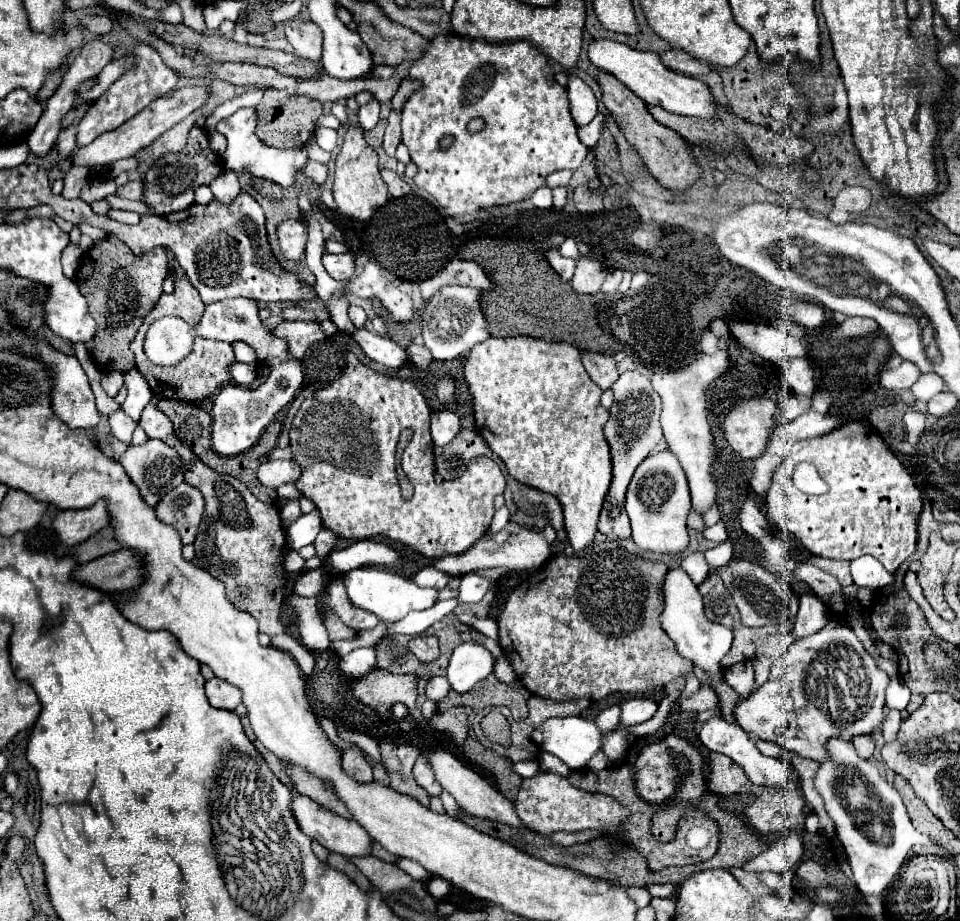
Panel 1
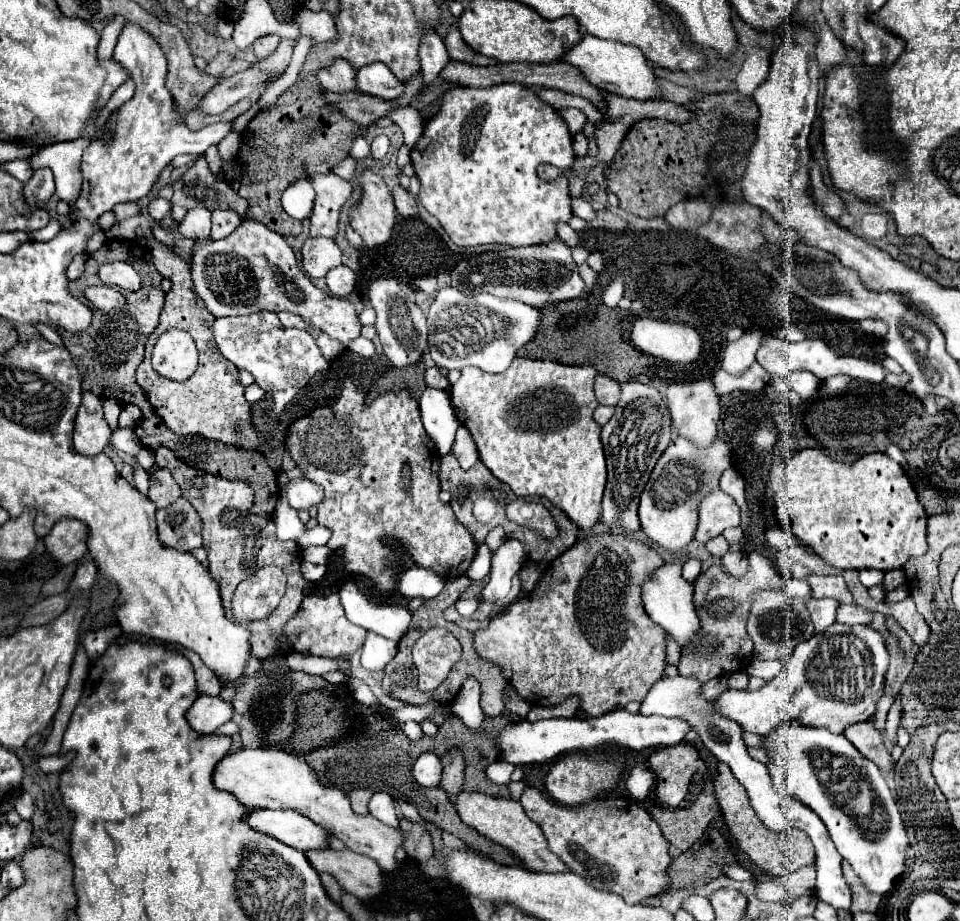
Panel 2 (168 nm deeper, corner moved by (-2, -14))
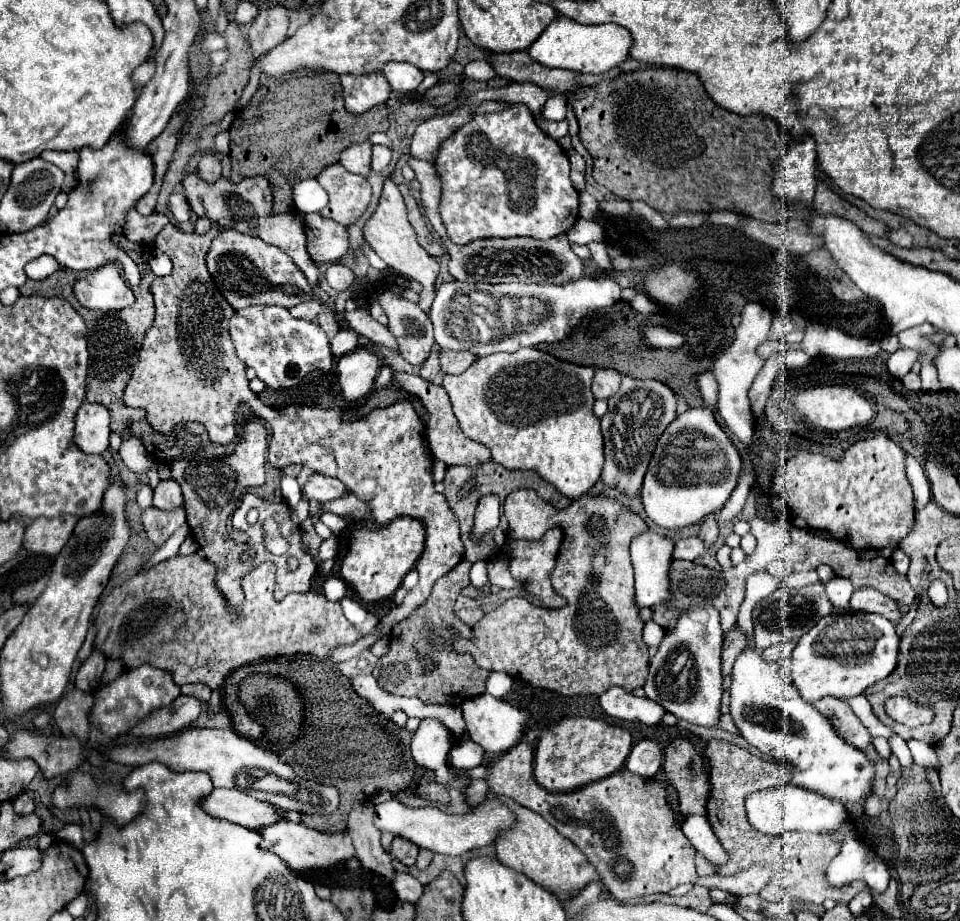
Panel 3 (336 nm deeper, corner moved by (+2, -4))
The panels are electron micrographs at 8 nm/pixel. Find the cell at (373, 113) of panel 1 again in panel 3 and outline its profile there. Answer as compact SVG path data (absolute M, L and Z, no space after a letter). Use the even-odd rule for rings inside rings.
M373 146L373 170L375 172L383 172L389 162L391 162L391 148L385 148L385 146Z

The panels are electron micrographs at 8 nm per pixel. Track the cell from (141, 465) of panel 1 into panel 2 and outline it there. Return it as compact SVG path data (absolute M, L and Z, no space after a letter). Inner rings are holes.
M159 468L149 474L149 498L157 504L157 508L171 506L181 496L181 490L167 468Z

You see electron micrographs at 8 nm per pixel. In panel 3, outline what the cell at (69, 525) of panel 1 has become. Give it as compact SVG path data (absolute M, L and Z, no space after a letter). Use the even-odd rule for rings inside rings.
M67 514L59 518L37 518L25 530L23 546L33 554L47 554L55 556L63 544L71 538L71 532L77 524L78 518Z

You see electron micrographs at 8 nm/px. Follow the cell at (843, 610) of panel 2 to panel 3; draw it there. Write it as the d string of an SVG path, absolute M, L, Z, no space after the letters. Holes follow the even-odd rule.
M859 588L855 590L855 594L851 596L851 608L853 610L863 610L863 612L877 612L881 616L885 616L891 622L901 622L903 614L899 608L899 602L891 600L889 596L883 596L881 592L875 592L873 588Z

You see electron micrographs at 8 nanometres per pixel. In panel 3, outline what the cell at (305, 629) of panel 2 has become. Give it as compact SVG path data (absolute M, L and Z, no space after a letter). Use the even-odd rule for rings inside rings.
M177 554L149 570L137 572L123 586L115 588L101 604L101 610L95 618L97 636L93 640L93 650L105 658L121 660L125 670L133 670L141 664L151 664L153 668L171 672L175 684L179 686L201 682L211 690L217 690L229 672L247 664L255 664L263 658L291 654L313 654L323 658L333 648L347 646L363 638L363 634L343 616L341 604L327 600L317 590L305 594L289 594L285 600L277 602L271 590L271 580L275 578L265 576L265 562L251 570L247 580L243 580L245 600L239 608L229 608L223 594L215 588L215 574L215 564L211 564L201 554Z

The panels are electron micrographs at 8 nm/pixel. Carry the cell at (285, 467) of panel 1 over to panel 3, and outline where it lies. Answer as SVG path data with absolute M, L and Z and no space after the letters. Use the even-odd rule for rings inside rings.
M323 474L311 476L303 488L303 496L307 500L317 500L317 502L331 502L345 494L347 494L347 488L339 480Z

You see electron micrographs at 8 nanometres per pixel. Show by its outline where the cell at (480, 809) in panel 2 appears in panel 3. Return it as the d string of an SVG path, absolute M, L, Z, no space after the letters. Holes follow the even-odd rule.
M487 794L487 798L499 798L499 800L507 802L507 806L517 814L515 828L505 832L495 844L495 854L503 864L509 864L509 868L515 868L515 870L531 876L531 880L535 880L537 884L543 884L551 892L559 894L559 898L563 896L563 900L571 900L571 896L581 892L591 882L597 882L603 888L603 896L611 894L609 888L603 884L599 872L585 858L585 854L579 852L579 848L571 840L561 836L551 824L547 824L543 816L535 814L529 808L517 806L513 800L507 800L507 798L501 798L495 794Z

